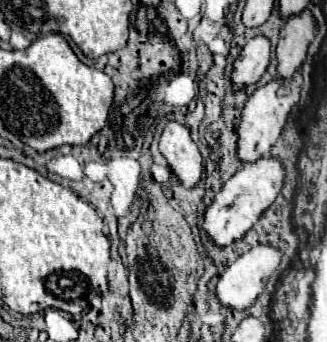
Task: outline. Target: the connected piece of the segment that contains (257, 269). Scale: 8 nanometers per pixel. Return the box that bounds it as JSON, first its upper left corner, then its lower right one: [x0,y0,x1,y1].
[217,247,281,311]

